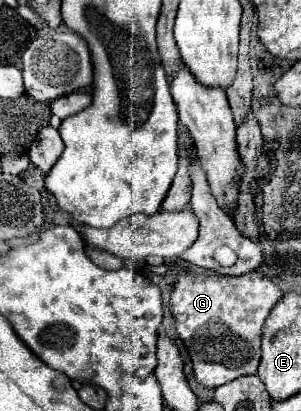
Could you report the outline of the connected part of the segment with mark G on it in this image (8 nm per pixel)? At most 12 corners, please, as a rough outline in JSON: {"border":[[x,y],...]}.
{"border":[[261,271],[177,275],[199,385],[257,373],[281,289]]}

